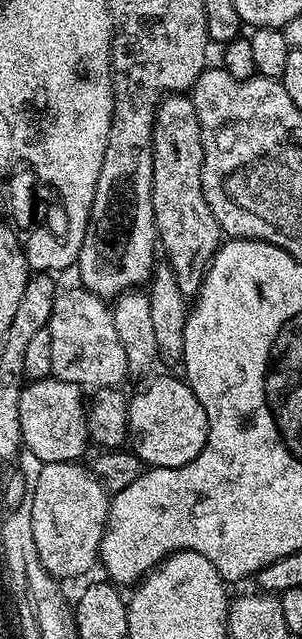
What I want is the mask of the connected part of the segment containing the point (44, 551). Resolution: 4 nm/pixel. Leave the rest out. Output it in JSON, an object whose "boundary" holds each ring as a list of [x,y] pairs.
{"boundary":[[[63,461],[62,463],[43,464],[41,473],[34,478],[31,486],[34,493],[33,533],[34,544],[42,567],[55,579],[80,577],[95,566],[100,554],[100,540],[104,534],[104,524],[108,521],[110,495],[102,483],[83,464]]]}

